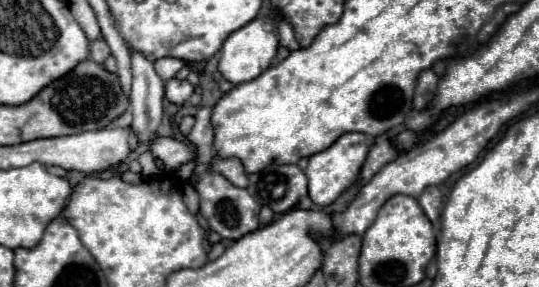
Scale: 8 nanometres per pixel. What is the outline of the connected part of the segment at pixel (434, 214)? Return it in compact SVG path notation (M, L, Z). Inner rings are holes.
M428 187L424 189L424 193L420 195L418 203L422 205L424 213L428 215L428 219L438 225L440 223L440 211L442 211L442 193L438 187Z

